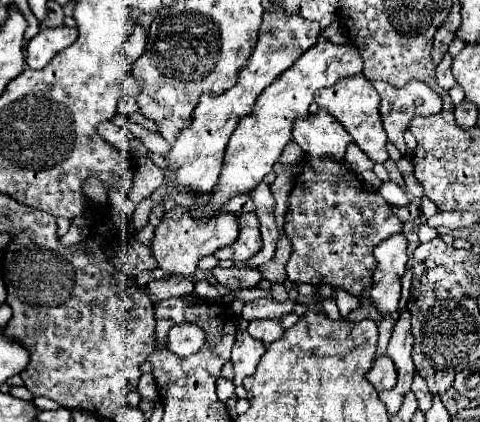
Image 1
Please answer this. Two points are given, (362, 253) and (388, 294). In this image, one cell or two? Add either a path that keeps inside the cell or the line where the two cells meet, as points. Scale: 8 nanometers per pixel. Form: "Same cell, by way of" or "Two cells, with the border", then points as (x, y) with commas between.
Two cells, with the border (359, 297), (359, 294), (362, 294), (372, 285), (372, 275), (378, 266), (378, 262), (374, 257), (374, 249), (388, 237), (395, 234), (403, 234)

